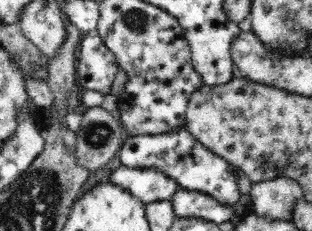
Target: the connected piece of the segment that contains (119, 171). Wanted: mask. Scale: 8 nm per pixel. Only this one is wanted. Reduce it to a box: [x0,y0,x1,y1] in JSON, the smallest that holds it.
[110,165,181,205]

